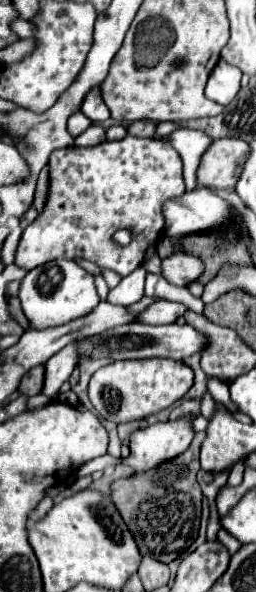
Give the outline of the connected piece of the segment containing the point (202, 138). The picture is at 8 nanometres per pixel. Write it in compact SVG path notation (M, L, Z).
M179 129L169 135L175 143L173 147L179 151L183 165L185 165L185 191L191 193L199 189L197 185L197 167L201 161L201 155L205 149L213 143L213 139L207 133L199 133L195 129Z

